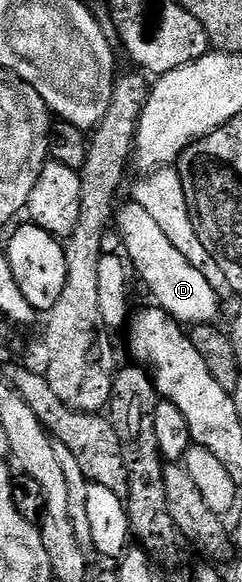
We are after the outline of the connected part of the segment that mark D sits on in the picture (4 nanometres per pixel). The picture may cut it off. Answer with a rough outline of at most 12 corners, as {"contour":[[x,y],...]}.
{"contour":[[136,201],[114,229],[153,302],[181,323],[215,322],[221,294]]}

